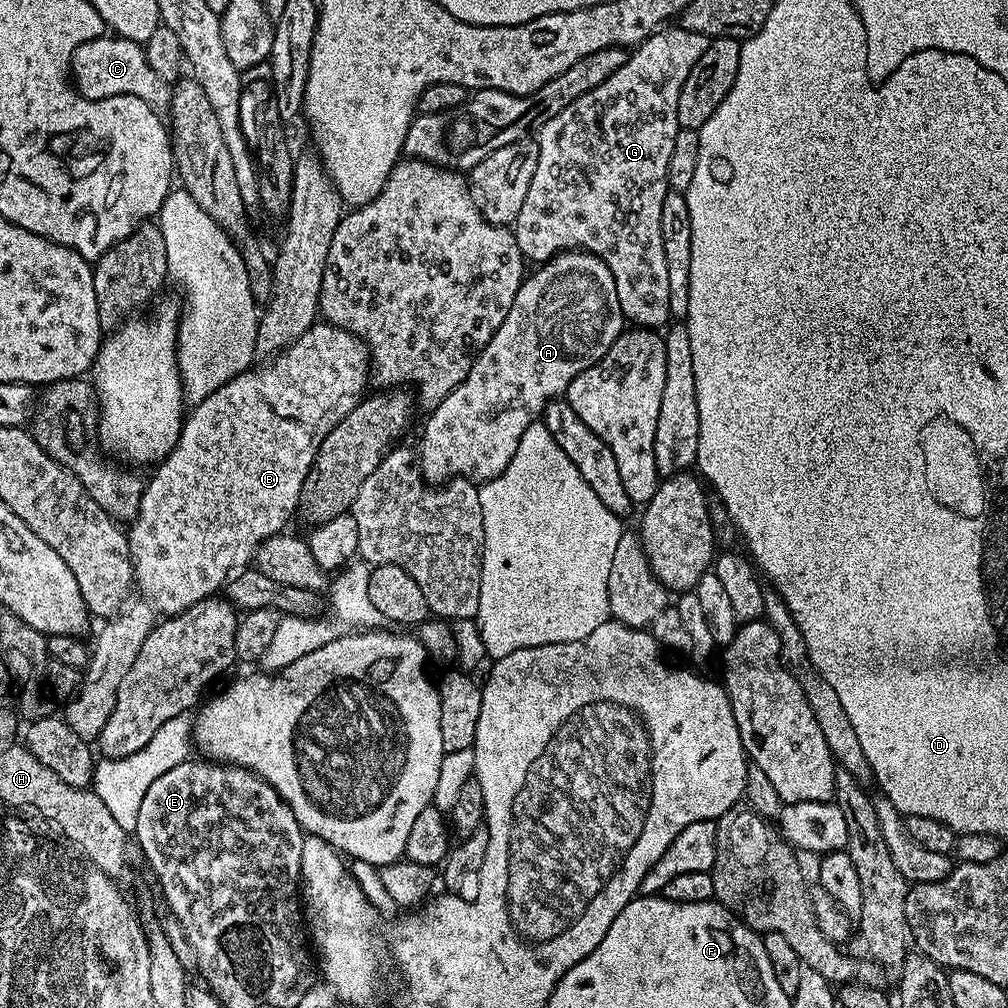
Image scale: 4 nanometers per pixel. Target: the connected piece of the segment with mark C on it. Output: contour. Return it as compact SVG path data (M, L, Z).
M105 34L96 40L87 40L82 46L78 46L78 50L74 50L70 80L76 91L87 100L137 96L157 110L167 109L170 104L169 81L162 79L152 69L145 49L132 40L115 34Z

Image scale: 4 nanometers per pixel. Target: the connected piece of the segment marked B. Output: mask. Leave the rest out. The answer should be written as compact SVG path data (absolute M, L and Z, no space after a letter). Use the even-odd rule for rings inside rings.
M316 322L275 359L265 363L263 365L265 368L253 367L251 370L240 372L234 379L227 380L222 386L218 386L214 394L210 394L187 413L184 426L180 430L180 437L172 448L172 453L155 465L156 473L152 477L147 477L143 485L140 508L130 524L132 529L127 529L126 532L130 568L134 573L135 587L137 589L140 587L141 594L149 600L147 603L153 609L156 607L183 610L215 597L238 572L247 569L253 563L255 554L264 540L270 539L271 536L281 535L287 529L284 527L287 526L288 519L292 515L294 517L297 515L302 482L306 482L306 474L316 460L318 446L322 446L326 434L330 434L330 430L334 430L334 426L338 426L338 422L342 422L342 418L346 418L346 414L350 414L350 410L354 410L354 406L365 395L364 383L367 382L368 376L370 380L369 364L370 357L364 345L356 337L350 335L345 328L335 328L333 324L327 322Z

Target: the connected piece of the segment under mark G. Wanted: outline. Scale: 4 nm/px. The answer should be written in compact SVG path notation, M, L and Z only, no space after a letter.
M664 26L635 45L626 63L618 66L602 86L574 98L562 114L554 114L538 133L538 170L530 178L526 202L514 225L518 250L525 261L551 260L557 252L583 250L603 256L616 279L618 302L629 325L659 329L670 317L670 278L662 242L662 202L669 192L668 167L674 138L680 129L678 94L694 62L706 54L709 37L679 26Z

